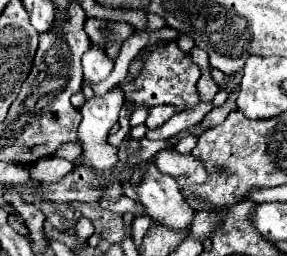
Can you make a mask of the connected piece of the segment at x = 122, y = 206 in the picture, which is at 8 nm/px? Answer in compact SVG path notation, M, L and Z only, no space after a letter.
M120 196L120 200L116 204L102 204L104 210L110 210L114 214L126 214L126 212L132 212L132 214L138 214L142 216L142 204L134 202L132 198L128 196Z

